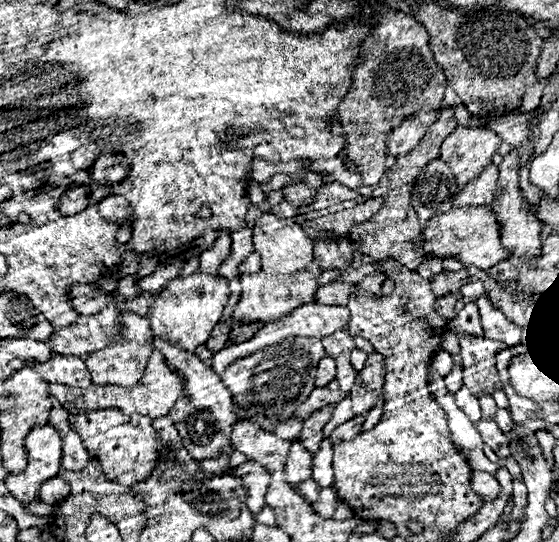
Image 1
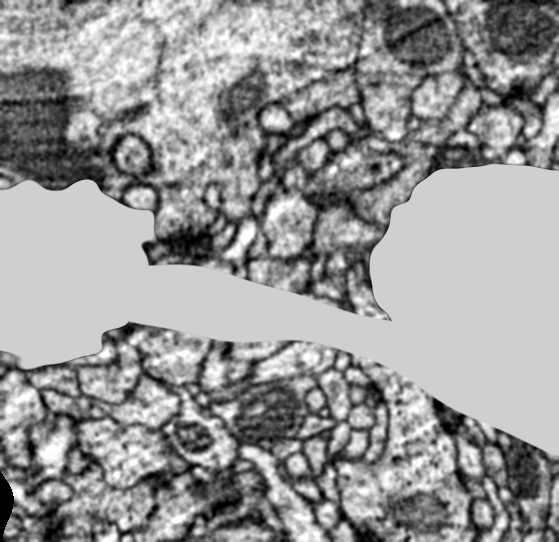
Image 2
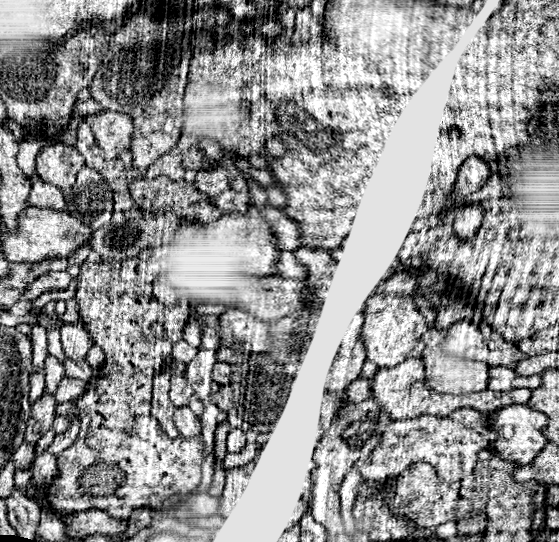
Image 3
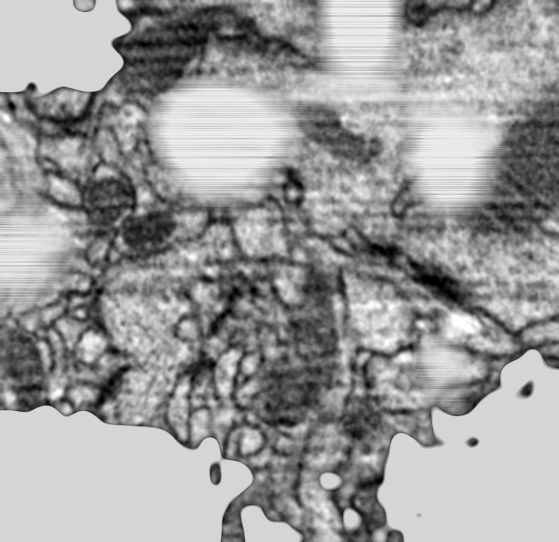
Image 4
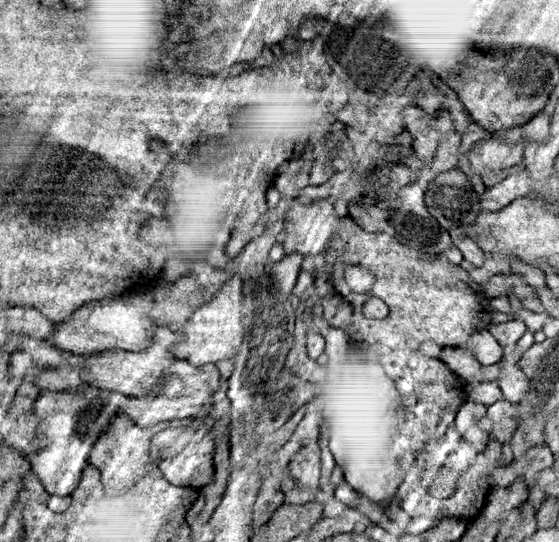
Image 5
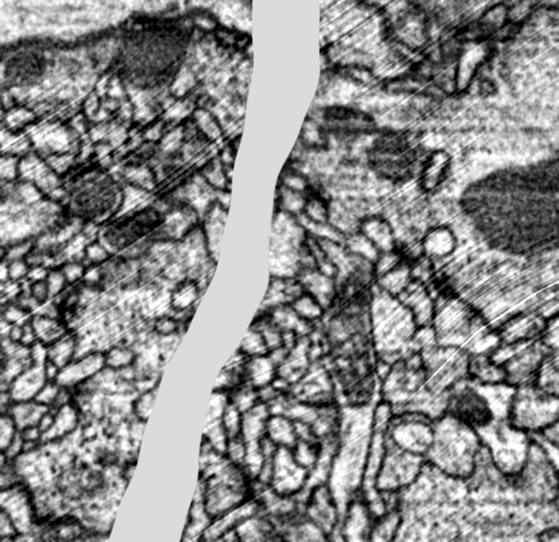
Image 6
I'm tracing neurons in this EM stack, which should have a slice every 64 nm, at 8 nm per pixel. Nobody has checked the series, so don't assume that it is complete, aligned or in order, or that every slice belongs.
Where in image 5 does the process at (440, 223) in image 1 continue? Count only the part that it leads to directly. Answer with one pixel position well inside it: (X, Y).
(531, 229)

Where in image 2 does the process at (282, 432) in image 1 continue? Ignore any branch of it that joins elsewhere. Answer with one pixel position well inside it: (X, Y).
(290, 447)

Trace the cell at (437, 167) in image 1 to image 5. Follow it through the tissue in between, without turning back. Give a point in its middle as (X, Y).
(453, 203)

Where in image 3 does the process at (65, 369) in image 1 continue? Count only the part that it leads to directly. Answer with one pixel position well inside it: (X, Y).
(503, 380)

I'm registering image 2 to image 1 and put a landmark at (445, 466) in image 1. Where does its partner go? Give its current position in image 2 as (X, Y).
(446, 498)

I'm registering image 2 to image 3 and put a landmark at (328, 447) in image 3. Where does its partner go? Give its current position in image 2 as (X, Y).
(226, 450)

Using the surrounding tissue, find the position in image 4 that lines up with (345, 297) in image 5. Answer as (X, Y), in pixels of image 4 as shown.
(219, 317)

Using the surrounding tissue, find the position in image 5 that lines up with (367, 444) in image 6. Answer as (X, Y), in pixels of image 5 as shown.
(232, 437)

